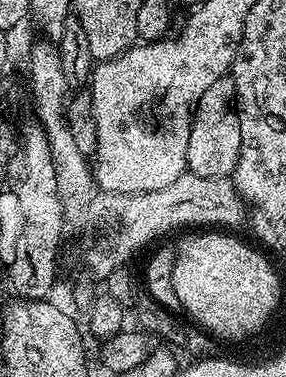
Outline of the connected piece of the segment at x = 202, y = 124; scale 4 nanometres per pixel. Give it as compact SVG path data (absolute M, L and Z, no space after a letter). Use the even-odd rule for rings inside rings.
M232 74L219 77L219 81L214 81L207 89L207 93L203 93L203 97L199 97L199 101L193 109L193 120L189 126L188 174L199 177L215 177L216 179L232 176L241 148L236 102L237 86Z

